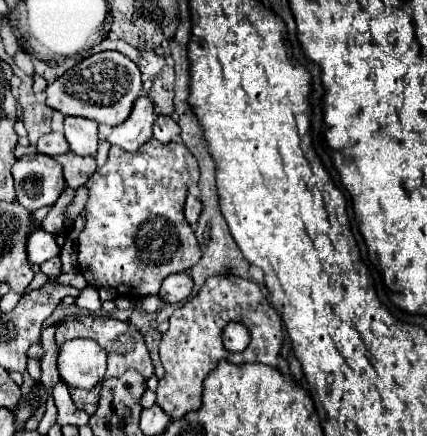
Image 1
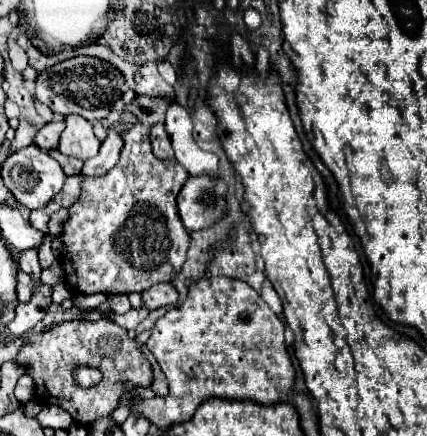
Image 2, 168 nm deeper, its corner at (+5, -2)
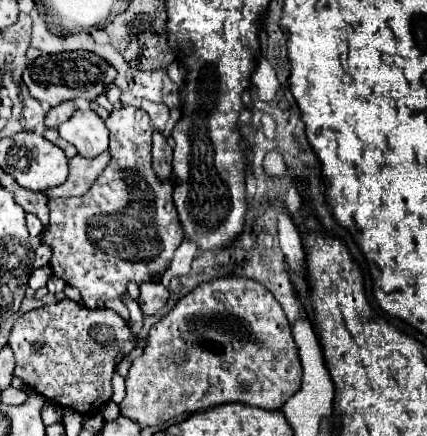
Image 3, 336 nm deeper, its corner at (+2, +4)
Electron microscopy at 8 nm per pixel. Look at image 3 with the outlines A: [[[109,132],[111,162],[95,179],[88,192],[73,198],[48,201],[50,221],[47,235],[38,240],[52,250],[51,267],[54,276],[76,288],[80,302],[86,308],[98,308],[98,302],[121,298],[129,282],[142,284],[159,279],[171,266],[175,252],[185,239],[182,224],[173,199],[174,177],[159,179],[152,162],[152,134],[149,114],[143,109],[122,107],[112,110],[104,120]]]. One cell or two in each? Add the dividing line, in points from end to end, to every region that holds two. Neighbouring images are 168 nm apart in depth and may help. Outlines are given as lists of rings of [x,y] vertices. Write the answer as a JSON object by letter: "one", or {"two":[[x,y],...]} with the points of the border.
{"A":"one"}

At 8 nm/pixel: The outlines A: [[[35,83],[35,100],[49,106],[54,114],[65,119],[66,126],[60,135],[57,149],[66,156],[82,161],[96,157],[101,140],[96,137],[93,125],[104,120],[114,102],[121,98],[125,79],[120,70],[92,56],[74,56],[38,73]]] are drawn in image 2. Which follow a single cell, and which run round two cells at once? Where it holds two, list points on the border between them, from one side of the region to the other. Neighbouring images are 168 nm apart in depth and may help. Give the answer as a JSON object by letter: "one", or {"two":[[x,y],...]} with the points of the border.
{"A":{"two":[[64,118],[70,114],[76,114],[85,117],[93,124]]}}

